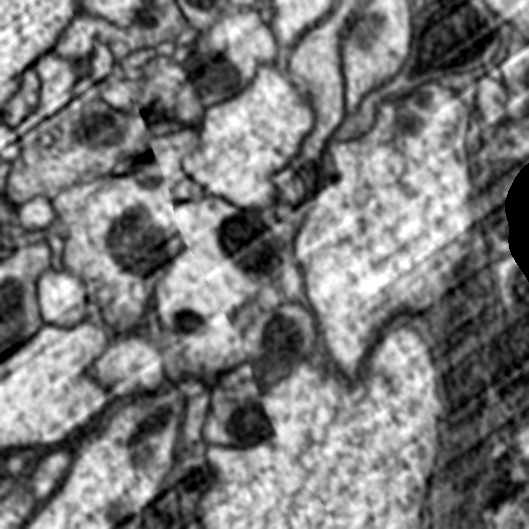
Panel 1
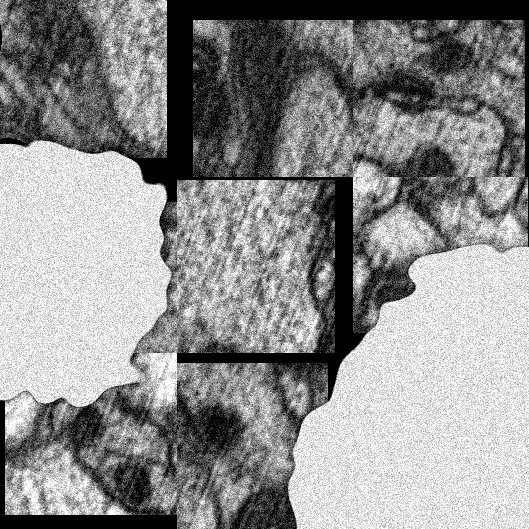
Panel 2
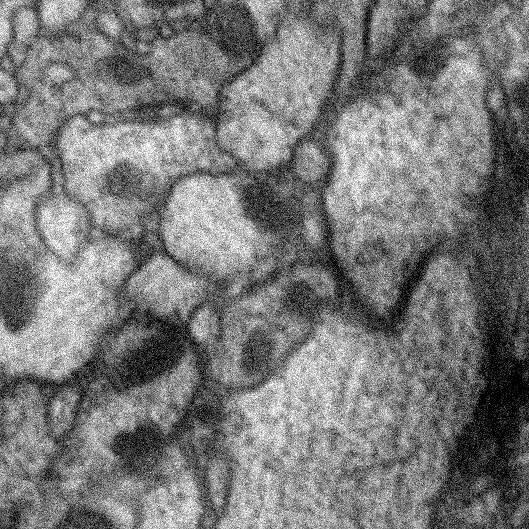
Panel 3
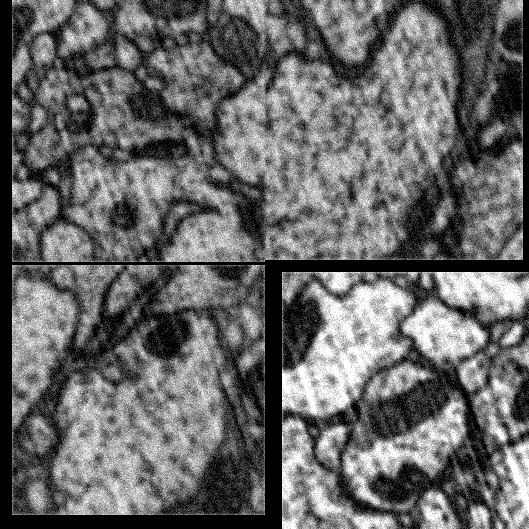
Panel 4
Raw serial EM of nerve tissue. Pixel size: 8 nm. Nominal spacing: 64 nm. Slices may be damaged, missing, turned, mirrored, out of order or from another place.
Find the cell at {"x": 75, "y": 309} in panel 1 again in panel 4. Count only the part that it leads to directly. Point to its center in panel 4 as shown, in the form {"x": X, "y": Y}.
{"x": 67, "y": 251}

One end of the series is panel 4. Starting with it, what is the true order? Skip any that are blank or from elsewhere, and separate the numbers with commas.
4, 3, 2, 1

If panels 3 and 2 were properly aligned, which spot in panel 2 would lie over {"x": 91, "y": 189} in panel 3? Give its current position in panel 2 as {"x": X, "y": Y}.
{"x": 470, "y": 176}

